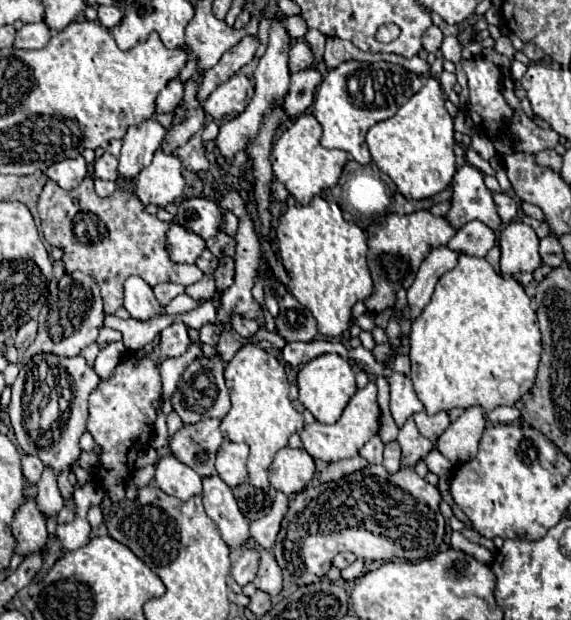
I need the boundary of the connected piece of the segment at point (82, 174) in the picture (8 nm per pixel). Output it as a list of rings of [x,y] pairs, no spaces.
[[[78,156],[74,160],[56,162],[46,170],[46,176],[50,180],[54,180],[60,188],[72,190],[86,178],[86,162],[82,156]]]

